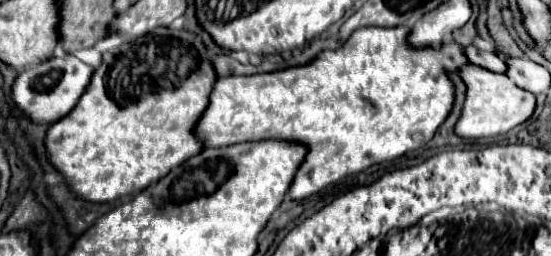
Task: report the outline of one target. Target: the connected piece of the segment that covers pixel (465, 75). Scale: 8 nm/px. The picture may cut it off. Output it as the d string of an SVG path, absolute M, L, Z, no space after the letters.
M467 64L459 70L459 76L465 82L463 112L453 128L459 138L487 138L505 134L525 122L535 110L535 96L523 88L517 88L509 78L505 78L505 74L495 74L481 66Z

